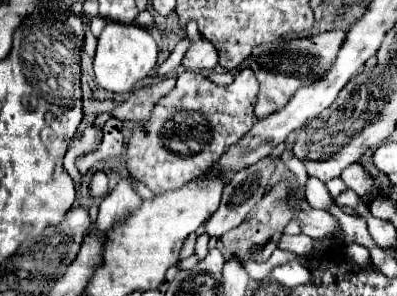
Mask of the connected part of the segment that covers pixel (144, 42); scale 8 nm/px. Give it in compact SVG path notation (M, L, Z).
M107 22L105 30L99 36L97 54L93 58L95 68L95 80L101 88L115 92L115 94L127 94L135 88L137 82L147 78L157 62L157 42L149 34L149 30L131 24L131 26L117 26L113 22Z

